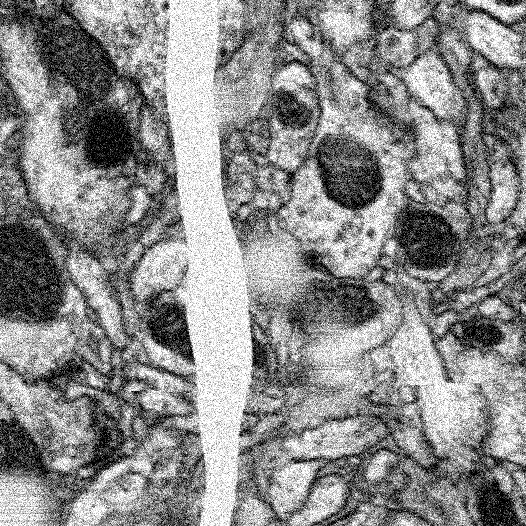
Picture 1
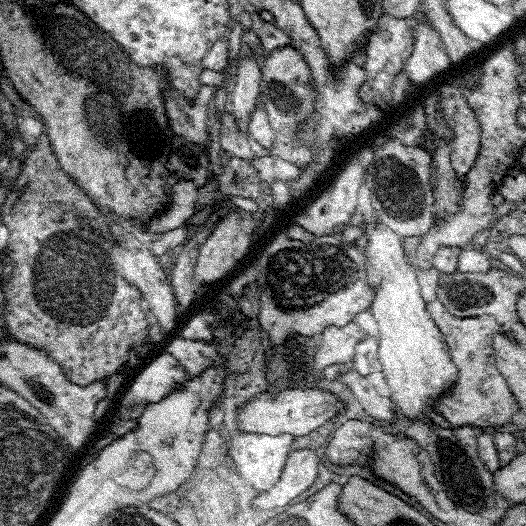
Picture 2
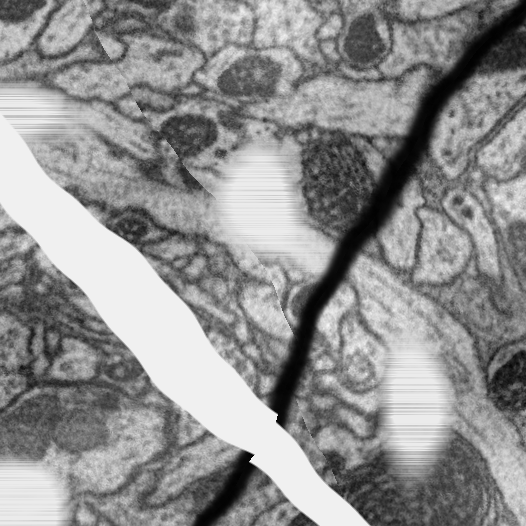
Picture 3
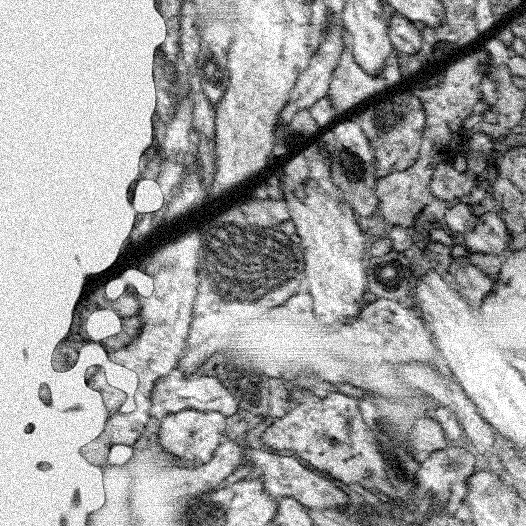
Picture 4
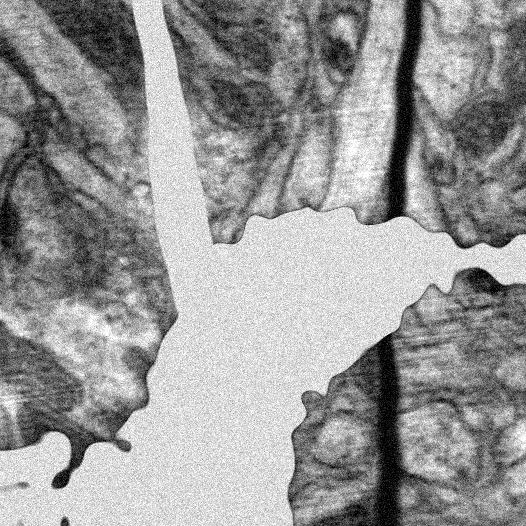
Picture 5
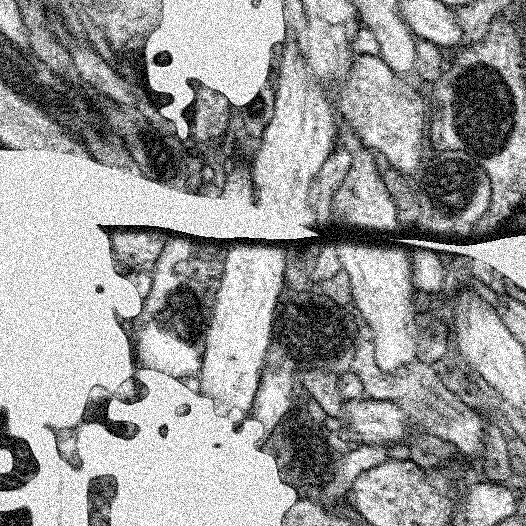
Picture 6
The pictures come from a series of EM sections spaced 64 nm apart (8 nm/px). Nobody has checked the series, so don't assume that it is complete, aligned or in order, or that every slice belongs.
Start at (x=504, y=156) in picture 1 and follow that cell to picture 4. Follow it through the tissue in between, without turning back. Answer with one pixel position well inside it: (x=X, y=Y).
(x=394, y=122)

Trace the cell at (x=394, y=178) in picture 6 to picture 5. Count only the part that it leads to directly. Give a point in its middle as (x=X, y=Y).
(x=440, y=161)

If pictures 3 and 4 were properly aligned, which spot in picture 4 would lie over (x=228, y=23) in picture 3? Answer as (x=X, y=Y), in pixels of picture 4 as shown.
(x=402, y=144)

